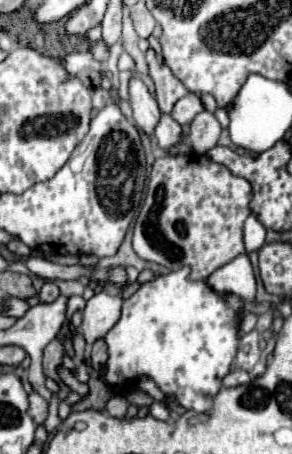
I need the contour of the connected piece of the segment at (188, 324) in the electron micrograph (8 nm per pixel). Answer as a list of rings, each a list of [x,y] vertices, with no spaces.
[[[182,268],[178,272],[156,276],[124,300],[120,320],[104,336],[110,354],[104,368],[104,378],[110,384],[112,392],[122,394],[138,376],[150,376],[166,396],[176,396],[180,406],[186,410],[208,412],[212,408],[212,396],[222,388],[222,378],[230,372],[230,364],[238,350],[238,322],[244,310],[244,300],[236,294],[222,296],[204,280],[190,280],[188,274],[190,268]]]

